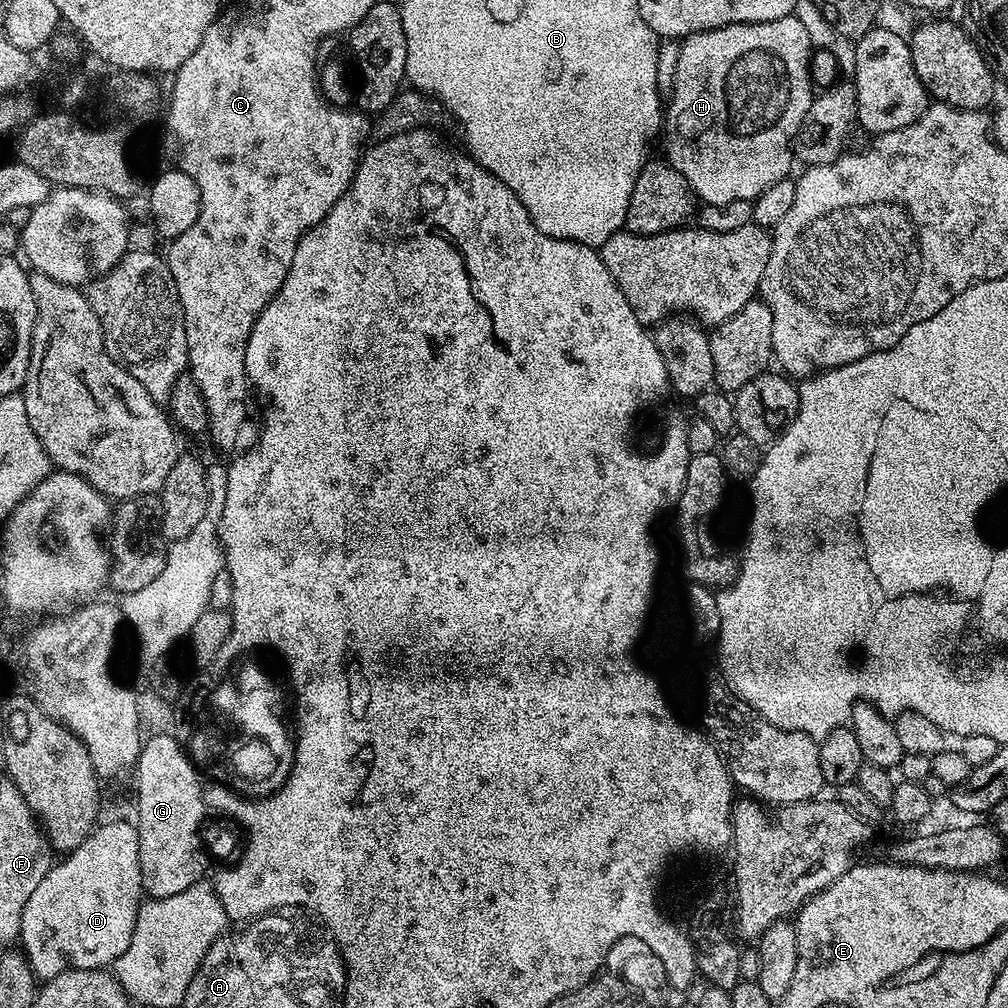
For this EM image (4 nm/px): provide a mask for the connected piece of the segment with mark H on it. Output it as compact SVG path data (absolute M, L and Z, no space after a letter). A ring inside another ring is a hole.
M795 14L774 22L722 26L709 32L690 34L679 41L680 53L676 56L676 73L672 76L672 97L669 100L667 97L666 115L662 120L663 155L667 163L686 178L693 193L699 199L701 196L704 204L753 201L762 190L766 190L766 186L774 186L774 182L791 173L788 171L794 161L794 141L814 99L814 85L808 69L814 51L812 42L814 36L806 32ZM730 88L736 88L732 94L740 94L738 124L736 114L732 114L736 108L722 110L722 104L730 104L726 94Z

